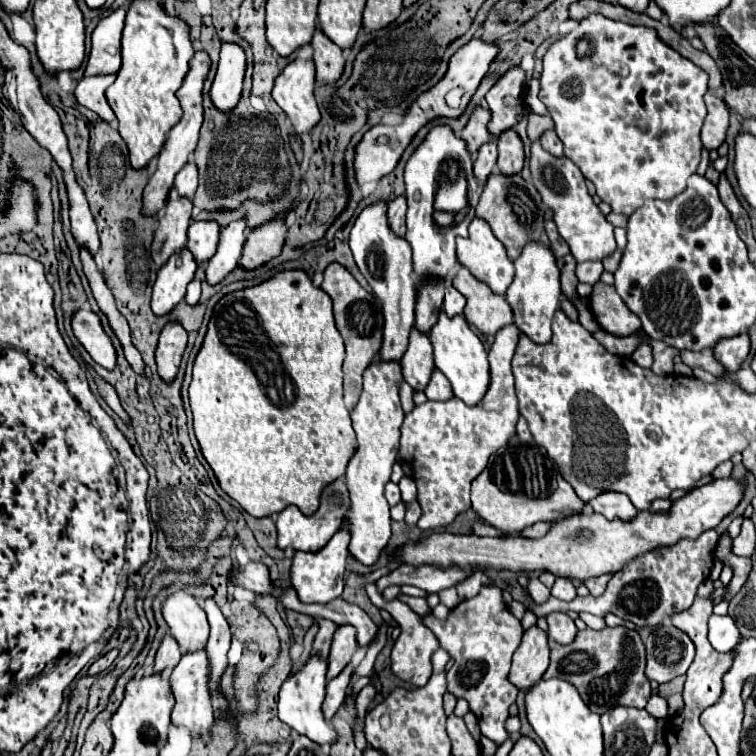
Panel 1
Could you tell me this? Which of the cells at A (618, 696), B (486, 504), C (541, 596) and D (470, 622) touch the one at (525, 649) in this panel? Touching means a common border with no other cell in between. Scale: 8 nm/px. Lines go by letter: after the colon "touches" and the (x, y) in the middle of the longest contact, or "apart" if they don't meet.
A: touches (548, 657)
B: apart
C: apart
D: touches (510, 663)

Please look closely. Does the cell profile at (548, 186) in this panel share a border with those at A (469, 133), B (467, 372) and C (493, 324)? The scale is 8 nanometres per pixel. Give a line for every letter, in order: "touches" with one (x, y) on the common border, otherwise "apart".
A: apart
B: apart
C: apart

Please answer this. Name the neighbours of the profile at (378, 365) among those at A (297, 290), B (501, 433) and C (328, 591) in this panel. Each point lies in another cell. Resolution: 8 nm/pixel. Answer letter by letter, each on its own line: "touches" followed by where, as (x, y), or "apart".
A: touches (354, 442)
B: touches (400, 434)
C: touches (350, 537)

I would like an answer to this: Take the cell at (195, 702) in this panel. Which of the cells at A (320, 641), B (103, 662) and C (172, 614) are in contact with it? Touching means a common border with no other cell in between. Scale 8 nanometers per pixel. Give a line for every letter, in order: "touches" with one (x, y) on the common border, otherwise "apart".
A: apart
B: apart
C: touches (194, 651)

